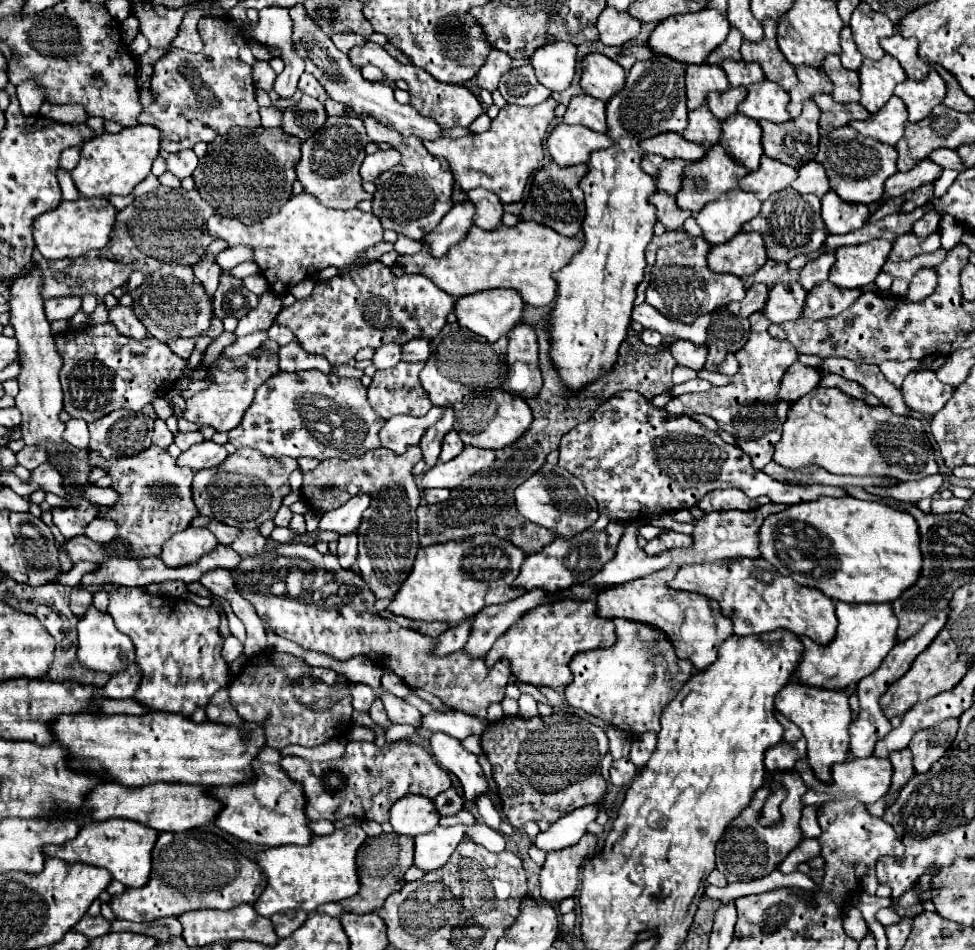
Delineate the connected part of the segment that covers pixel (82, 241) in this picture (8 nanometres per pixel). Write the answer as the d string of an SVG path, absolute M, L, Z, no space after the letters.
M106 199L62 201L56 211L48 211L34 221L34 243L44 259L80 257L92 249L102 249L110 241L110 231L118 211Z

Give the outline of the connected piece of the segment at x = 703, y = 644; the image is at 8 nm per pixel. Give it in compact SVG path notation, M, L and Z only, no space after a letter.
M678 567L656 571L648 577L634 579L598 593L598 615L604 619L628 619L654 627L668 637L680 659L690 659L696 671L704 671L704 667L710 667L716 661L722 641L732 635L732 621L722 615L716 601L696 593L670 589L668 581L676 577L676 571Z

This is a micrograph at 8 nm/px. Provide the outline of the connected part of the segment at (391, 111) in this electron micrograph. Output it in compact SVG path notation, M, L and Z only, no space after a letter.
M296 5L290 9L290 17L294 21L294 47L296 51L304 57L306 61L306 71L312 73L320 85L326 89L326 93L330 95L330 99L346 105L348 111L356 113L358 117L372 117L378 123L386 125L388 129L398 131L402 137L410 137L416 135L420 139L438 139L440 137L440 125L434 123L428 117L420 117L412 105L400 105L394 95L392 95L392 87L388 83L372 83L366 81L360 75L358 67L352 67L352 61L348 59L346 53L338 51L336 45L330 41L330 37L314 23L314 19L310 19L304 11L302 5Z

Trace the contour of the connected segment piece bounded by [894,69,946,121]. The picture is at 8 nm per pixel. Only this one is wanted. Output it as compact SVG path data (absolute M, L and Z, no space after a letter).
M930 69L928 77L922 81L904 79L902 83L898 83L894 95L898 95L904 101L908 109L908 121L920 121L926 115L930 115L930 111L938 103L942 103L946 95L946 83L934 69Z

